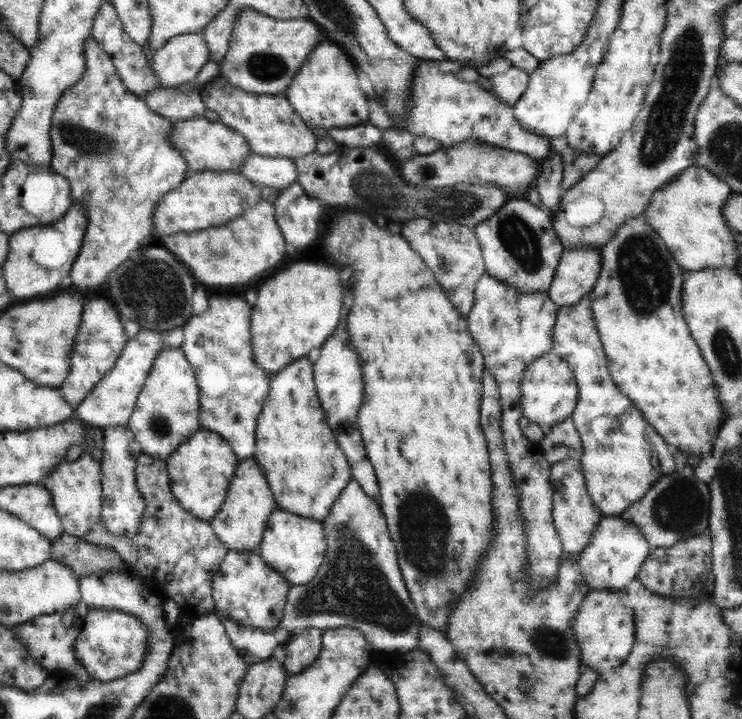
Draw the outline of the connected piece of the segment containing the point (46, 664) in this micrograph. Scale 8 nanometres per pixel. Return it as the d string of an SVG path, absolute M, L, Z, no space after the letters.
M80 601L68 610L38 616L13 627L20 644L24 644L24 648L29 650L34 660L37 660L49 675L74 678L80 688L86 688L88 682L93 680L81 663L76 660L76 654L74 654L74 641L79 636L80 629L83 628L84 617L89 609L87 604Z

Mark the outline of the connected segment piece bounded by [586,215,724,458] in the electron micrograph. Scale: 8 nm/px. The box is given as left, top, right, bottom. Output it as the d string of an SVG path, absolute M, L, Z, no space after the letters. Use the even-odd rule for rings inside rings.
M643 215L626 220L618 234L600 248L600 256L602 266L598 281L586 296L612 380L672 449L707 458L714 450L724 414L708 365L684 320L681 302L684 271Z

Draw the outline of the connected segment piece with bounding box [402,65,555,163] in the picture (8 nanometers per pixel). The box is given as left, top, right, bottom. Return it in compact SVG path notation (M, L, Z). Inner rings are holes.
M420 65L414 70L408 106L406 117L402 117L406 131L415 137L436 139L444 147L472 138L521 152L539 163L555 154L550 148L550 138L526 132L516 120L513 108L504 104L504 100L498 100L498 94L492 94L483 82L466 82L440 68Z

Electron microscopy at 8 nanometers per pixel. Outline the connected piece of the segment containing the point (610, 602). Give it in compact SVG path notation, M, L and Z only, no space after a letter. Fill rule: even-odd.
M602 588L592 590L580 603L578 613L572 619L572 630L578 642L578 648L582 650L583 668L590 668L602 675L610 671L626 660L632 646L634 646L634 610L627 606L623 597L627 596L625 589Z

